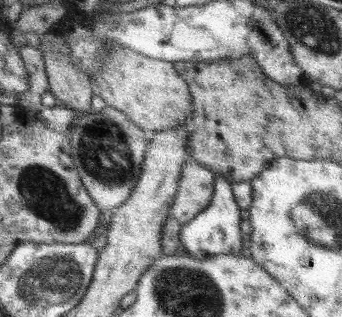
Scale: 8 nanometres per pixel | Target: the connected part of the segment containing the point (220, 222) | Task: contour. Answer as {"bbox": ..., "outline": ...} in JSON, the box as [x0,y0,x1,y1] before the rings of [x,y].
{"bbox":[180,176,242,258],"outline":[[[215,176],[214,193],[211,203],[189,223],[182,225],[180,242],[186,253],[196,258],[217,256],[218,254],[238,255],[242,246],[241,209],[232,193],[231,181],[226,176]]]}

